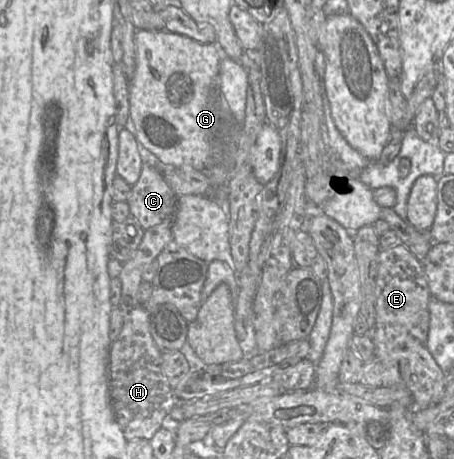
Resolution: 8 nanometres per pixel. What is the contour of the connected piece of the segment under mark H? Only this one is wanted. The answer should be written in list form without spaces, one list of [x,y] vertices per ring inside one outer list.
[[[159,224],[144,230],[144,236],[133,254],[133,256],[123,264],[119,278],[122,285],[119,308],[123,316],[122,329],[113,342],[109,350],[109,394],[111,406],[115,418],[122,428],[127,441],[135,439],[146,439],[150,441],[155,433],[163,426],[167,425],[169,414],[175,406],[177,400],[173,390],[162,371],[162,353],[157,348],[150,332],[149,314],[138,301],[138,289],[142,280],[144,269],[154,260],[163,249],[173,240],[172,227],[169,224]]]

